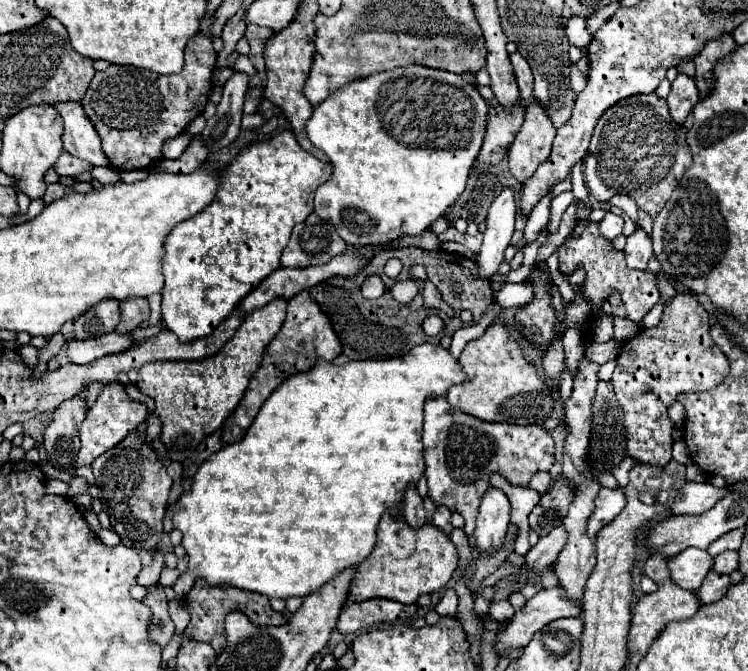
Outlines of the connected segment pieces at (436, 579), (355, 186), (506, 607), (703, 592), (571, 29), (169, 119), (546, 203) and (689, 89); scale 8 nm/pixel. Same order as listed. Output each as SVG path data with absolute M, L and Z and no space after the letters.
M386 513L378 527L378 541L374 551L364 559L364 563L358 565L352 577L346 603L358 603L380 597L412 605L416 603L418 595L442 589L450 581L456 567L458 551L438 527L424 525L420 529L412 529L406 525L402 515L390 517Z
M410 65L410 67L400 67L400 69L392 69L392 71L382 71L382 73L374 73L366 79L358 79L352 81L348 85L344 85L344 89L338 89L336 93L332 93L332 97L328 97L326 101L322 101L320 105L314 107L312 117L306 123L306 133L308 139L322 149L330 161L332 161L332 177L320 185L316 189L314 195L314 211L330 221L336 231L340 233L340 237L348 243L348 245L368 245L368 243L388 243L394 241L402 235L422 235L422 231L426 227L430 227L438 217L444 215L444 211L454 205L454 201L462 195L464 187L466 187L466 179L470 173L470 167L482 147L482 137L486 131L486 115L488 115L488 103L480 97L478 89L474 85L464 83L464 79L456 73L448 73L448 71L440 71L440 69L430 69L430 67L420 67L420 65Z
M498 601L498 603L490 603L490 617L492 619L506 619L506 617L512 617L514 615L514 609L508 601Z
M710 571L706 575L702 587L696 591L696 595L702 603L714 603L714 601L720 601L720 597L726 595L730 585L732 585L730 575L720 575L716 571Z
M572 17L572 19L568 21L568 27L566 27L564 31L566 31L566 37L568 37L570 45L576 45L576 47L584 47L584 45L588 45L590 39L592 39L592 35L588 33L586 23L584 23L582 17Z
M196 35L186 45L184 69L178 75L158 75L122 65L110 65L106 71L96 73L82 99L82 107L102 137L110 165L118 169L144 169L156 163L164 141L178 137L190 121L202 115L212 93L216 61L212 39Z
M546 195L546 197L532 209L532 213L530 213L528 221L526 221L526 227L524 227L522 247L528 245L528 243L534 243L542 231L548 231L550 203L552 203L552 195Z
M678 75L676 81L672 83L672 91L666 99L668 109L670 109L670 117L682 125L684 119L688 117L688 113L692 111L692 107L698 103L700 95L696 89L696 83L692 77L688 75Z

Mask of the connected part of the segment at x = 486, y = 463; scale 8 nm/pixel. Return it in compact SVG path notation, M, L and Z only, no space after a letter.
M428 399L424 407L424 459L426 459L426 479L428 479L428 497L436 505L444 505L450 511L458 511L466 521L466 535L474 531L474 521L478 515L480 501L490 489L490 475L500 473L514 487L528 487L530 479L538 471L550 471L554 465L554 439L540 425L512 425L512 423L484 423L468 413L452 413L452 407L446 399Z

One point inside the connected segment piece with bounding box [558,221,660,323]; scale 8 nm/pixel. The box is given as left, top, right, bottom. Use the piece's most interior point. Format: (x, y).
(606, 270)

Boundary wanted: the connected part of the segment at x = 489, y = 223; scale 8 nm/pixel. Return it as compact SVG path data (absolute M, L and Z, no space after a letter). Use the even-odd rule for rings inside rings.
M504 187L504 191L494 199L492 209L486 217L486 231L484 243L476 257L478 273L484 279L492 279L498 271L500 263L504 261L504 251L510 245L514 233L514 219L516 219L516 199L512 189Z

